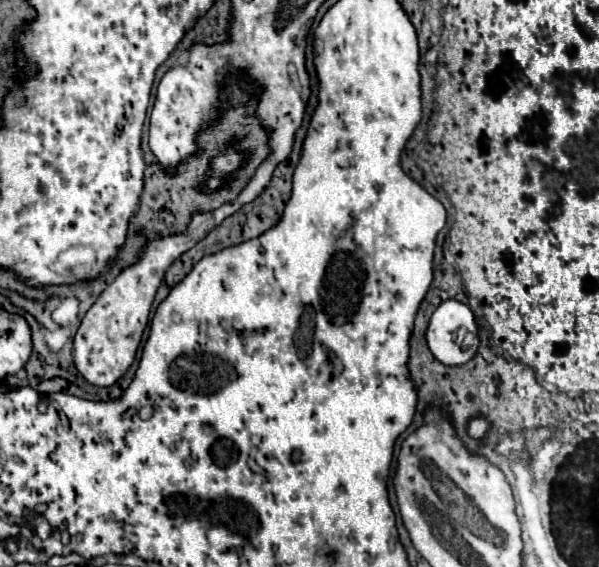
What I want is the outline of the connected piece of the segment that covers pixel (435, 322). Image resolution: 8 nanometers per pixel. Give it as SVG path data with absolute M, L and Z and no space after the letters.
M444 300L430 316L430 322L426 328L426 342L428 342L430 352L446 366L458 366L458 364L468 362L476 354L478 344L480 344L478 324L474 320L472 310L458 300Z

